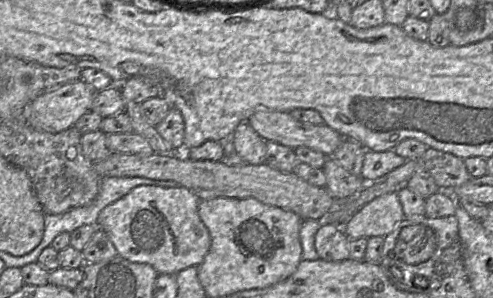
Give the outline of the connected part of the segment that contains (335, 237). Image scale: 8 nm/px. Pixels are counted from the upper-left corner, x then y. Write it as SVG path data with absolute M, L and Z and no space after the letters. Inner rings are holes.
M322 222L315 234L314 246L319 259L340 262L350 259L349 241L350 239L344 233L342 225Z

